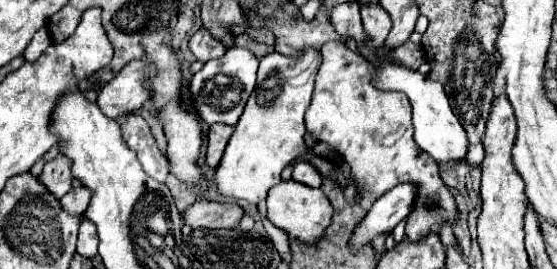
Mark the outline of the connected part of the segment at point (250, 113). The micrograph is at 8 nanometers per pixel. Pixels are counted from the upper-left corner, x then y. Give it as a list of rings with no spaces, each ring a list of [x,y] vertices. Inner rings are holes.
[[[305,49],[305,53],[301,53],[301,55],[297,55],[297,57],[287,57],[287,55],[281,55],[281,53],[267,53],[267,55],[263,55],[261,57],[261,61],[259,61],[259,71],[257,71],[257,81],[259,81],[259,85],[255,87],[255,91],[251,93],[251,97],[249,97],[249,101],[247,101],[247,105],[245,105],[245,111],[243,111],[243,115],[241,115],[241,119],[239,119],[239,123],[235,125],[235,133],[231,135],[231,139],[229,139],[229,145],[227,145],[227,149],[225,149],[225,155],[223,155],[223,159],[221,159],[221,163],[219,163],[219,167],[217,167],[217,171],[215,171],[215,185],[217,185],[217,189],[219,189],[219,193],[223,195],[223,197],[229,197],[229,199],[243,199],[250,203],[257,204],[262,200],[267,198],[269,193],[269,189],[273,187],[273,183],[277,185],[279,181],[281,181],[281,171],[295,159],[295,157],[299,157],[299,155],[305,155],[307,151],[313,151],[313,153],[317,153],[317,155],[325,155],[325,157],[329,157],[331,153],[333,153],[333,157],[335,157],[335,151],[329,147],[329,145],[317,145],[317,147],[313,147],[313,149],[309,149],[307,145],[305,145],[305,141],[303,141],[303,135],[305,135],[305,109],[309,107],[309,99],[311,99],[311,93],[313,93],[313,81],[315,81],[315,73],[317,73],[317,67],[321,65],[321,55],[319,55],[319,51],[317,49]]]

